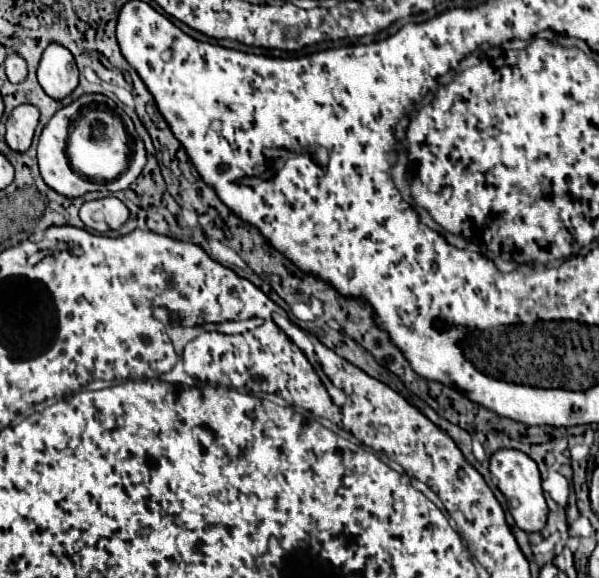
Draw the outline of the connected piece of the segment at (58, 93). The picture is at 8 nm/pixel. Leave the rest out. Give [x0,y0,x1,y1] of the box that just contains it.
[37,44,77,102]

